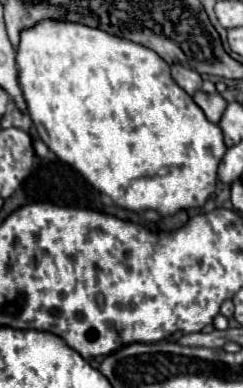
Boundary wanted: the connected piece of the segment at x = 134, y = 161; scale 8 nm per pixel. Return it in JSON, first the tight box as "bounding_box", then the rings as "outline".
{"bounding_box":[17,18,227,216],"outline":[[[43,18],[43,20],[35,22],[31,28],[21,30],[21,40],[19,40],[19,48],[17,48],[17,70],[19,70],[19,86],[25,96],[29,116],[31,116],[41,140],[63,162],[67,162],[69,166],[79,170],[79,174],[83,174],[85,180],[95,190],[107,194],[121,208],[135,210],[135,212],[143,212],[143,210],[151,208],[151,210],[157,210],[159,214],[167,216],[167,214],[175,214],[177,210],[185,210],[185,208],[201,208],[205,204],[205,200],[209,198],[209,194],[215,190],[217,166],[227,150],[225,142],[223,142],[223,132],[217,124],[209,122],[205,118],[203,110],[193,102],[193,98],[189,94],[185,94],[185,90],[173,82],[173,78],[169,74],[169,64],[161,56],[157,56],[153,50],[149,50],[141,44],[135,44],[131,40],[107,34],[99,28],[89,28],[79,22]]]}

